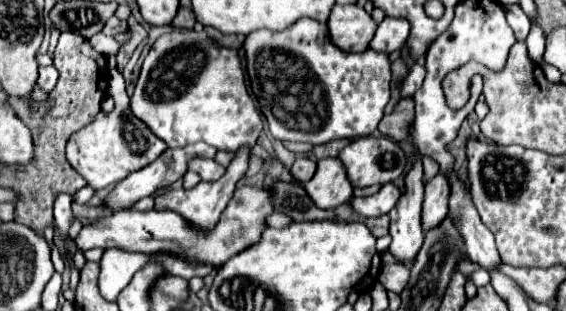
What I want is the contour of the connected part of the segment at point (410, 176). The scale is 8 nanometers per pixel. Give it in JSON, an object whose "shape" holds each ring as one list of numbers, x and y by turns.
{"shape":[[416,149,416,155,412,159,412,167,408,169,408,173,404,175,404,193,402,197,398,199,398,203,392,207,390,211,390,237,392,237,392,245,390,245,390,251,394,257,398,257,400,261,414,261,416,253,420,251,422,247,422,239,424,239,424,231,422,231,422,223,420,223,420,211,422,211,422,199,424,199,424,181,422,181,422,157,418,155,418,149]]}

